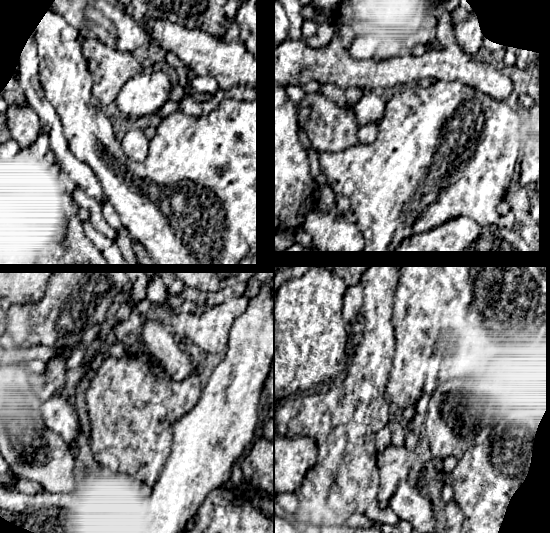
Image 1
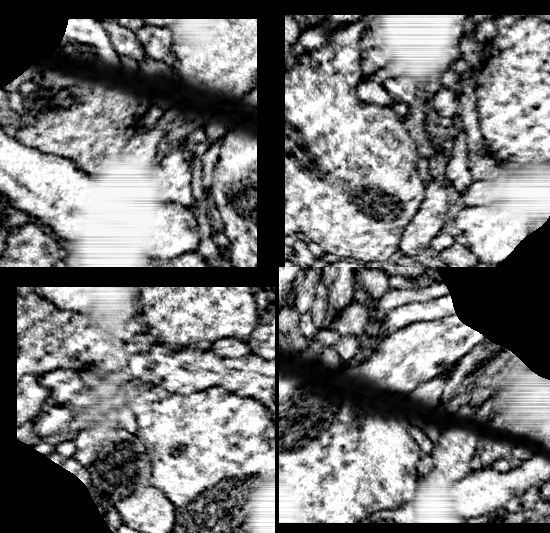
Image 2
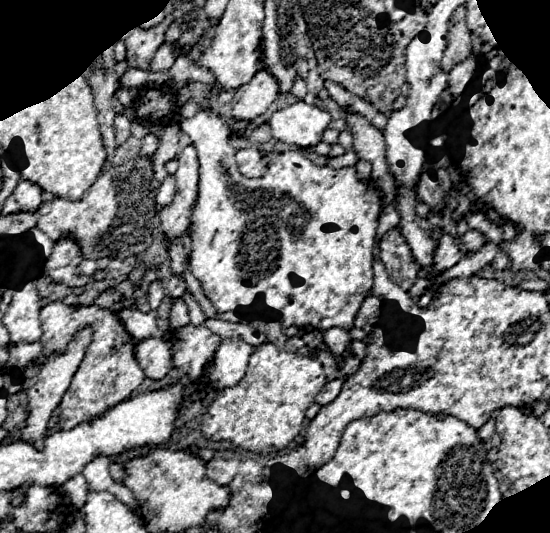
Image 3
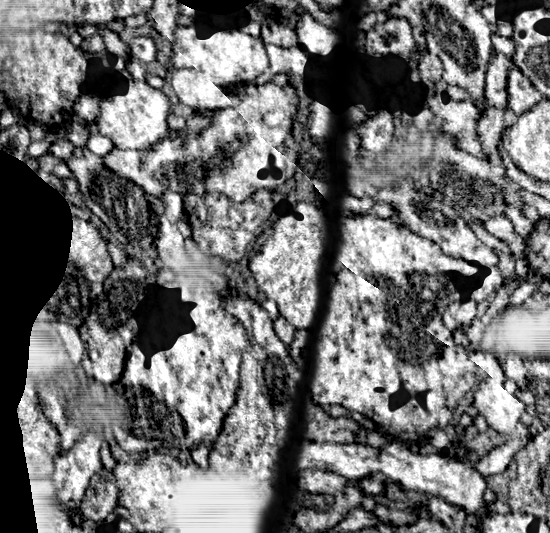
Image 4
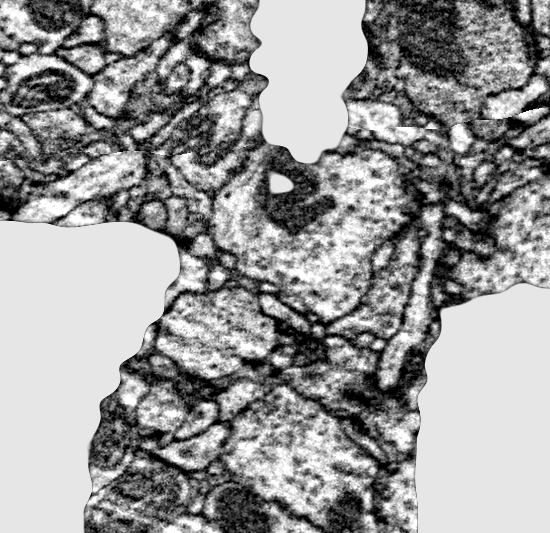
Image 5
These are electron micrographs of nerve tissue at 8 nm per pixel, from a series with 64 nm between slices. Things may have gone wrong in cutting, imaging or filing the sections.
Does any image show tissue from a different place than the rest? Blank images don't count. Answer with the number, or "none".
none

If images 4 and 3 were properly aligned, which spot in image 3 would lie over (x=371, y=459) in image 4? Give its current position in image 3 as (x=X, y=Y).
(x=409, y=216)

